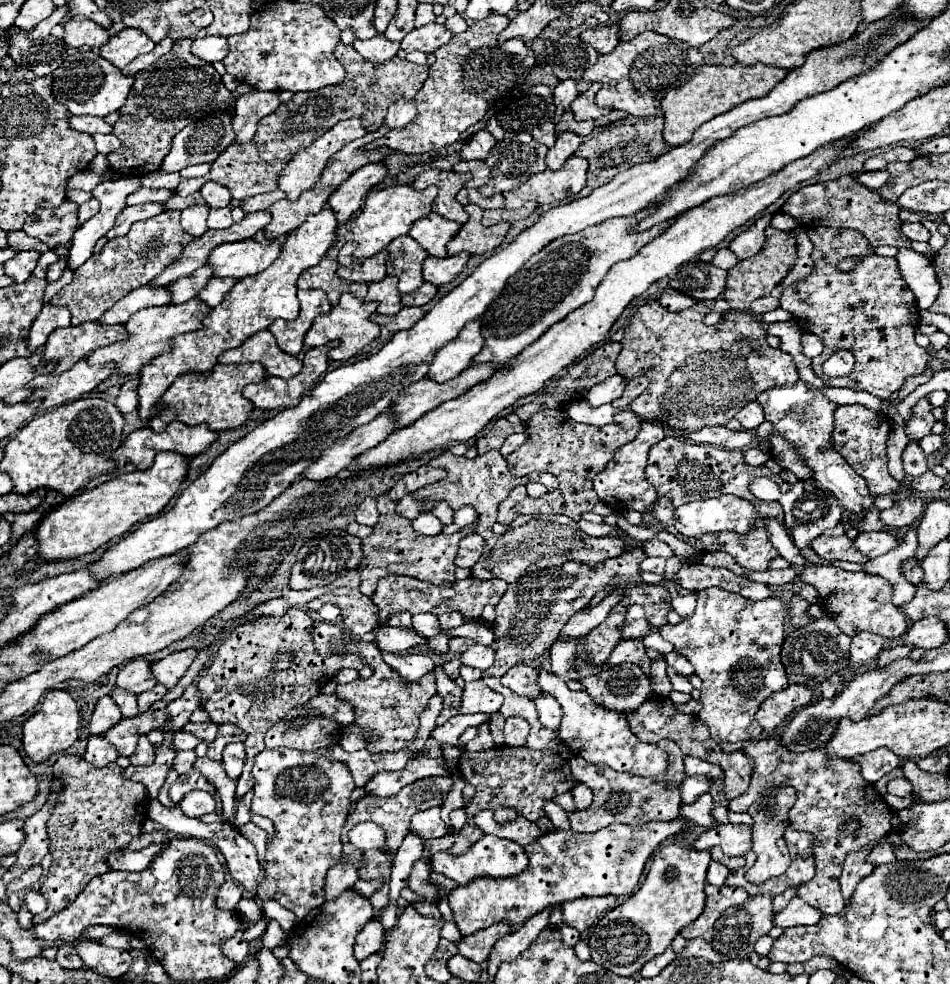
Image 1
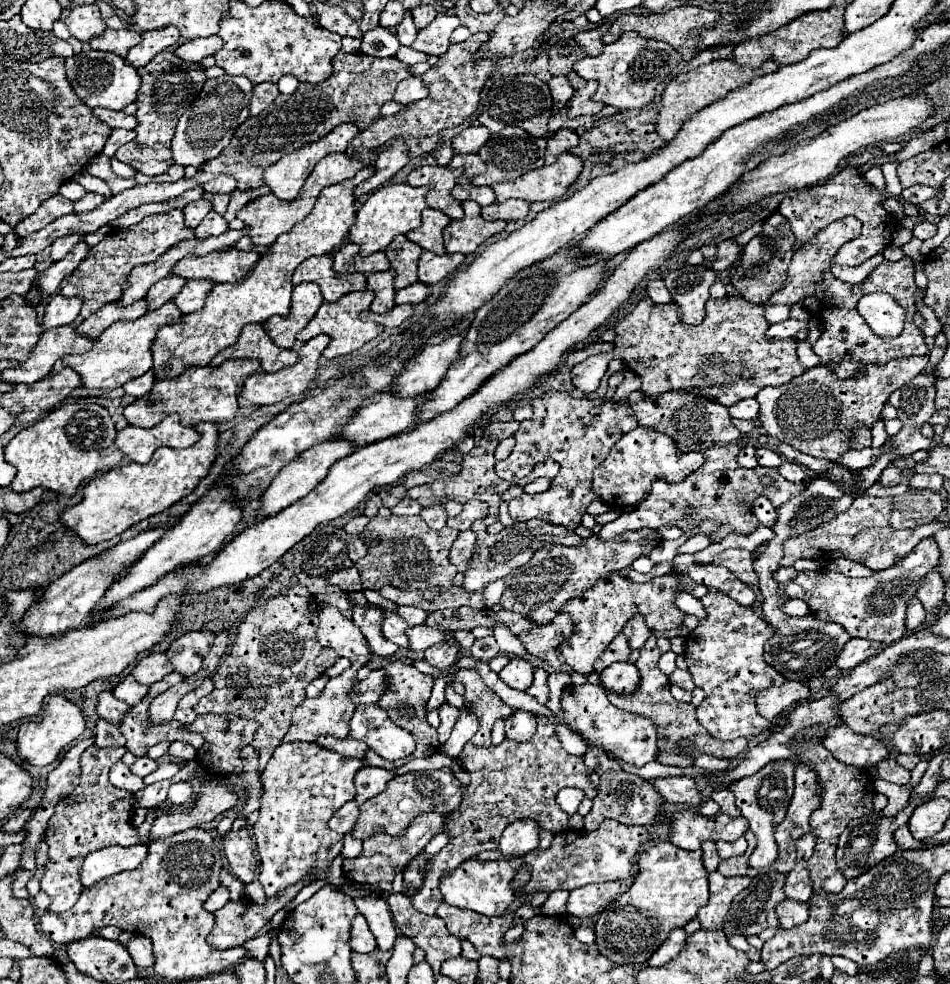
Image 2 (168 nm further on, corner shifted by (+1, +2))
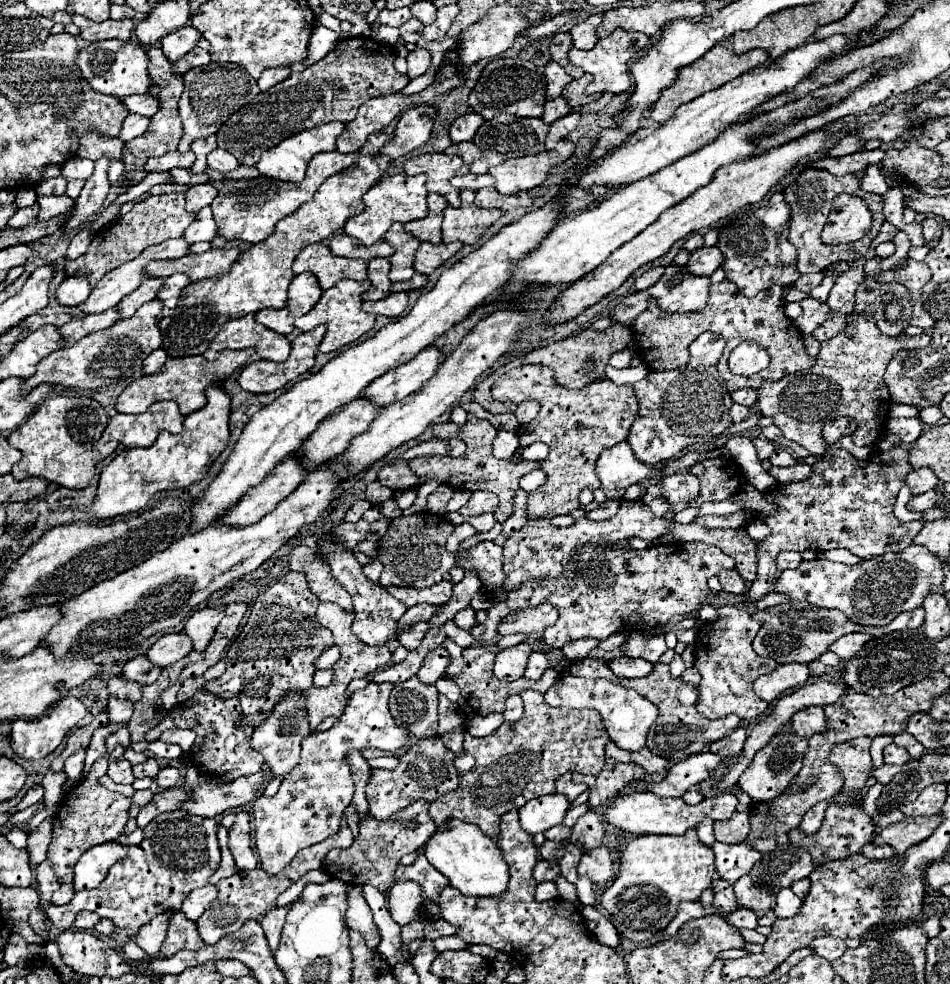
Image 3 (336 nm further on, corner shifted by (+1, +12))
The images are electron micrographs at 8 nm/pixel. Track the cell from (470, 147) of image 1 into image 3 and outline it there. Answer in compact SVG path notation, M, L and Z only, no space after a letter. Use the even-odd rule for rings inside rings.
M467 112L467 114L459 116L459 118L451 124L449 136L451 136L453 142L467 142L467 140L471 140L471 138L475 136L477 128L479 128L483 122L485 122L485 120L483 120L479 114Z

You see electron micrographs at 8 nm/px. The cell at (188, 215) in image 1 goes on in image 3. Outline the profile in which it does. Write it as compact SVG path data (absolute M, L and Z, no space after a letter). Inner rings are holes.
M199 184L199 186L189 186L187 190L187 212L199 212L201 208L209 206L213 198L217 196L217 188L213 184Z

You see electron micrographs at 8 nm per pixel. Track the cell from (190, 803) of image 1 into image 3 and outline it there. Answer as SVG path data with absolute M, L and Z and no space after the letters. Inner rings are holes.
M161 768L157 774L157 786L161 788L171 788L181 782L181 774L177 768Z

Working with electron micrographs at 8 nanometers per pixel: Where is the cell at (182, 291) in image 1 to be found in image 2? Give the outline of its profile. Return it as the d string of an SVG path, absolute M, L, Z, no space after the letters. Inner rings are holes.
M169 274L167 278L159 280L157 284L151 286L147 300L149 300L149 310L155 310L159 306L163 306L165 302L173 300L175 294L179 294L179 290L185 286L185 278L179 278L177 274Z

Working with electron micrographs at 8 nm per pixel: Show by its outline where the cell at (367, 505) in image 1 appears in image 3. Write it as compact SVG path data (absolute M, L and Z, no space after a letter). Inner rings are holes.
M375 480L375 482L371 482L367 486L365 494L367 494L367 500L375 506L375 504L381 504L381 502L389 500L393 496L393 490L387 488L387 486L383 486L383 484L379 484L379 480Z

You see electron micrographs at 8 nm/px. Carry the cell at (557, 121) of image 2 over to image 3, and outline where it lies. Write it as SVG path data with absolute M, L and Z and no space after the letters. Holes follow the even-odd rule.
M559 96L559 98L555 98L555 100L547 100L547 102L545 102L545 112L543 112L541 120L543 120L545 124L553 124L557 118L561 118L561 116L565 116L565 114L569 114L569 112L571 112L571 108L569 108L567 100L565 100L563 96Z

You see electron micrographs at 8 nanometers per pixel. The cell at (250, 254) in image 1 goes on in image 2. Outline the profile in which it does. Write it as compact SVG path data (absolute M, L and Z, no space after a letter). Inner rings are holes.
M237 248L223 250L223 252L211 252L207 256L187 256L177 262L173 268L173 274L183 276L187 280L199 280L209 278L217 284L221 282L239 282L247 278L247 274L253 270L261 254L257 250L243 252Z

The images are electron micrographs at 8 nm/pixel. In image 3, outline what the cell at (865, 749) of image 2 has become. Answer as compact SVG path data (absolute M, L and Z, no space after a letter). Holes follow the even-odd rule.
M819 706L799 710L791 720L795 720L795 732L805 738L811 738L813 734L825 730L825 716L823 716L823 708Z

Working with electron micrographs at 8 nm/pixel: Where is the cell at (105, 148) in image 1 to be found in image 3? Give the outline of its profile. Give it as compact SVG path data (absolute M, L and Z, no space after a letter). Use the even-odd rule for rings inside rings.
M129 114L129 116L125 118L125 122L123 122L123 128L121 128L119 138L121 138L121 140L125 140L125 142L129 142L129 140L133 140L133 138L141 136L141 134L147 130L149 120L151 120L151 118L147 118L147 116Z

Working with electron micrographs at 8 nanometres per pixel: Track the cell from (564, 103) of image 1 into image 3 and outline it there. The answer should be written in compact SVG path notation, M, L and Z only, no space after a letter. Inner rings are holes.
M549 62L545 66L545 78L547 78L547 98L557 98L561 96L561 90L565 88L565 84L569 84L573 78L563 70L563 66L559 66L557 62Z

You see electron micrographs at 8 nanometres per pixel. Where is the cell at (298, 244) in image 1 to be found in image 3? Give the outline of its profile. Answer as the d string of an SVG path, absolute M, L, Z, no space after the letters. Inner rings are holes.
M371 134L365 148L359 150L355 168L347 168L335 176L329 176L319 186L313 200L303 204L303 208L297 208L291 216L279 220L267 240L253 244L249 250L241 252L227 274L223 274L221 278L205 278L187 284L187 288L183 288L181 292L175 314L161 320L163 348L167 350L167 354L177 358L203 354L209 348L211 338L217 336L221 324L225 324L227 320L245 316L249 312L255 314L263 308L285 308L287 288L293 280L291 266L299 252L313 242L327 240L329 236L339 232L349 218L365 210L363 194L383 176L383 172L391 164L391 158L379 152L383 144L385 134Z

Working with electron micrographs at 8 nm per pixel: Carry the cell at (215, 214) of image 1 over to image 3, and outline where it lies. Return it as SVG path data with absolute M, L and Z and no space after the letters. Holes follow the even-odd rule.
M203 208L197 218L193 220L193 224L183 232L183 238L189 240L189 244L193 242L211 242L217 234L217 224L213 220L213 214L211 214L211 208Z

